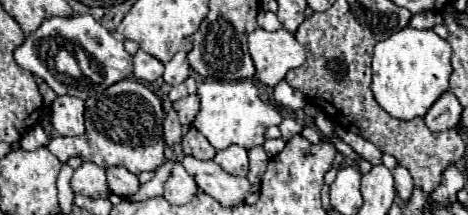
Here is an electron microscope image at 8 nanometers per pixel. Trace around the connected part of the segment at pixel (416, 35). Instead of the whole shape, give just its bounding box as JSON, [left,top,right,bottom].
[372,27,452,121]

